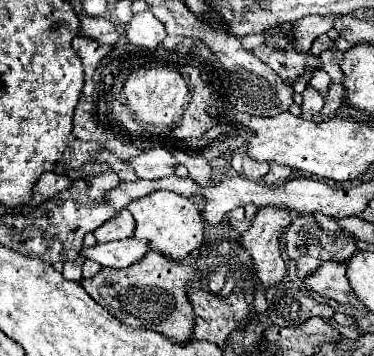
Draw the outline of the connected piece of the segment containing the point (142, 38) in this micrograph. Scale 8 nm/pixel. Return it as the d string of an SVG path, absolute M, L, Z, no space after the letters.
M151 12L135 14L127 24L129 42L141 48L155 48L165 40L165 36L167 36L165 26Z

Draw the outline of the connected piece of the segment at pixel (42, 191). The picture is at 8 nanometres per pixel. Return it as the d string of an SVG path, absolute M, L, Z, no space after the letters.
M55 172L41 174L39 182L35 184L35 194L31 196L31 208L43 204L49 198L55 198L59 192L67 190L71 184L73 184L71 178L65 174L55 174Z

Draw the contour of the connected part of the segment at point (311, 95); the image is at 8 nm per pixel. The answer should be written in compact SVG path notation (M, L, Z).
M307 86L307 90L303 92L303 106L301 108L303 108L305 116L319 114L321 108L323 108L323 96L321 96L321 92L315 90L315 88L311 88L311 86Z

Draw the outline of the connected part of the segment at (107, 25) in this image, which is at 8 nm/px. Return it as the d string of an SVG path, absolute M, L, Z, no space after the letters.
M79 14L79 34L103 44L115 44L119 40L119 32L113 22L87 14Z

